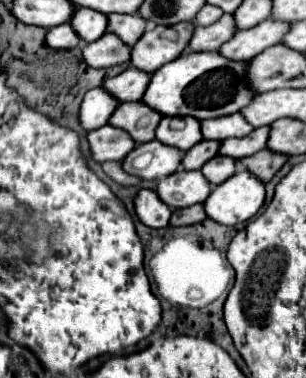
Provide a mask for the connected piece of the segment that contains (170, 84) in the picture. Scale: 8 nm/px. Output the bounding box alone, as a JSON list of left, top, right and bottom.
[142,51,256,121]

